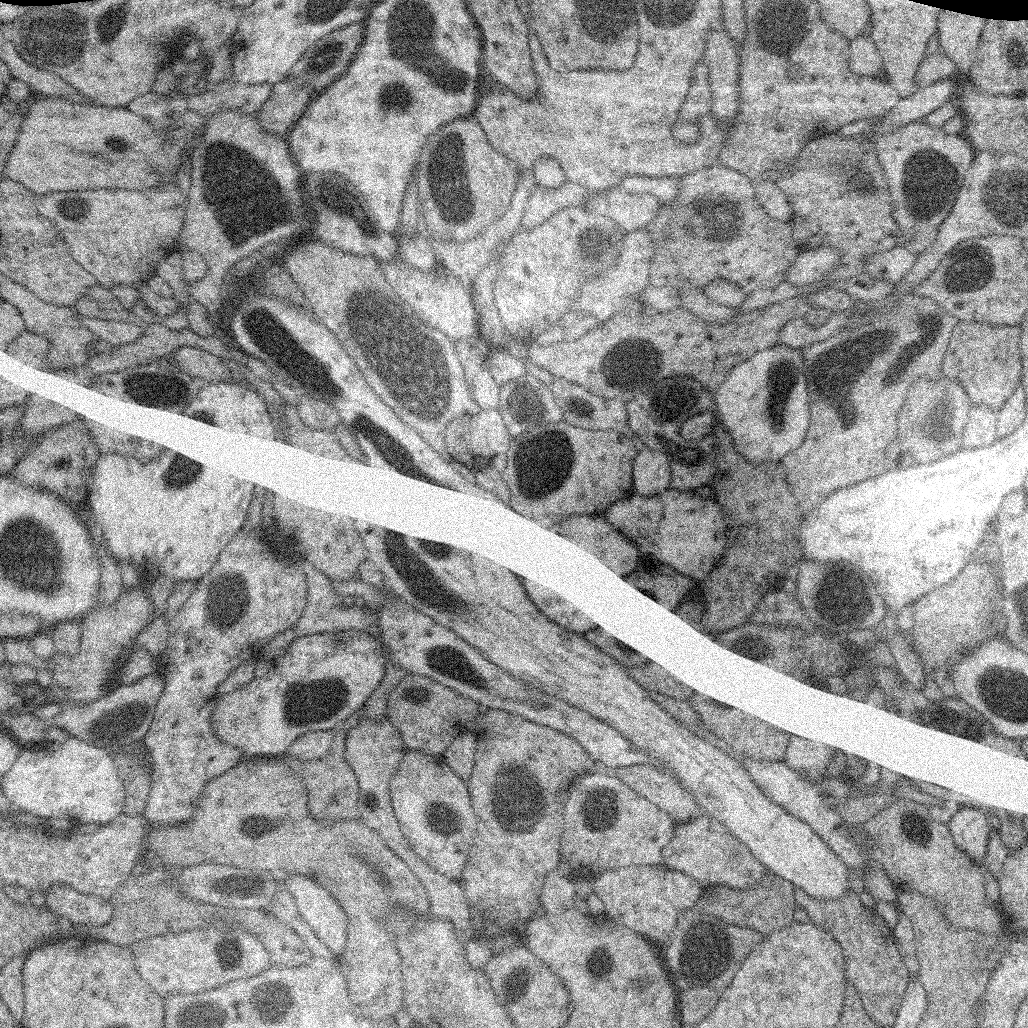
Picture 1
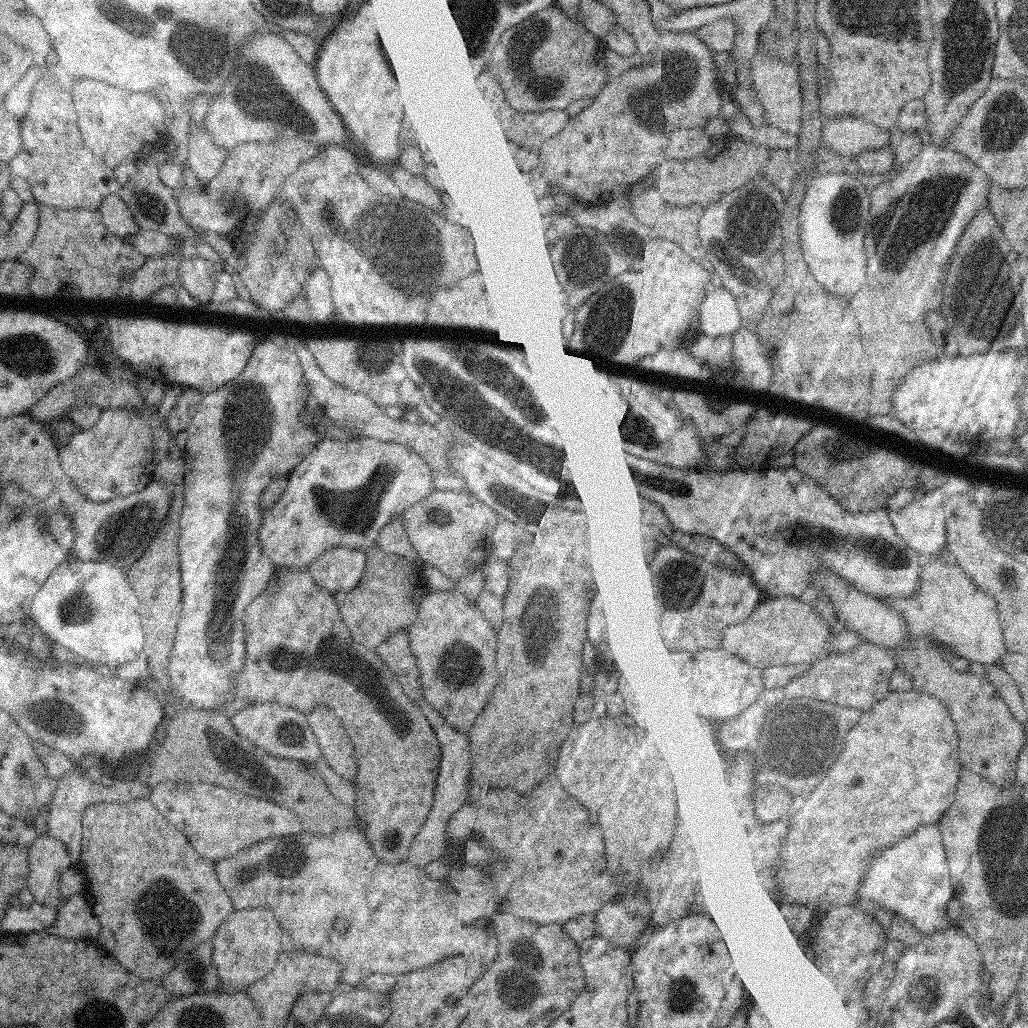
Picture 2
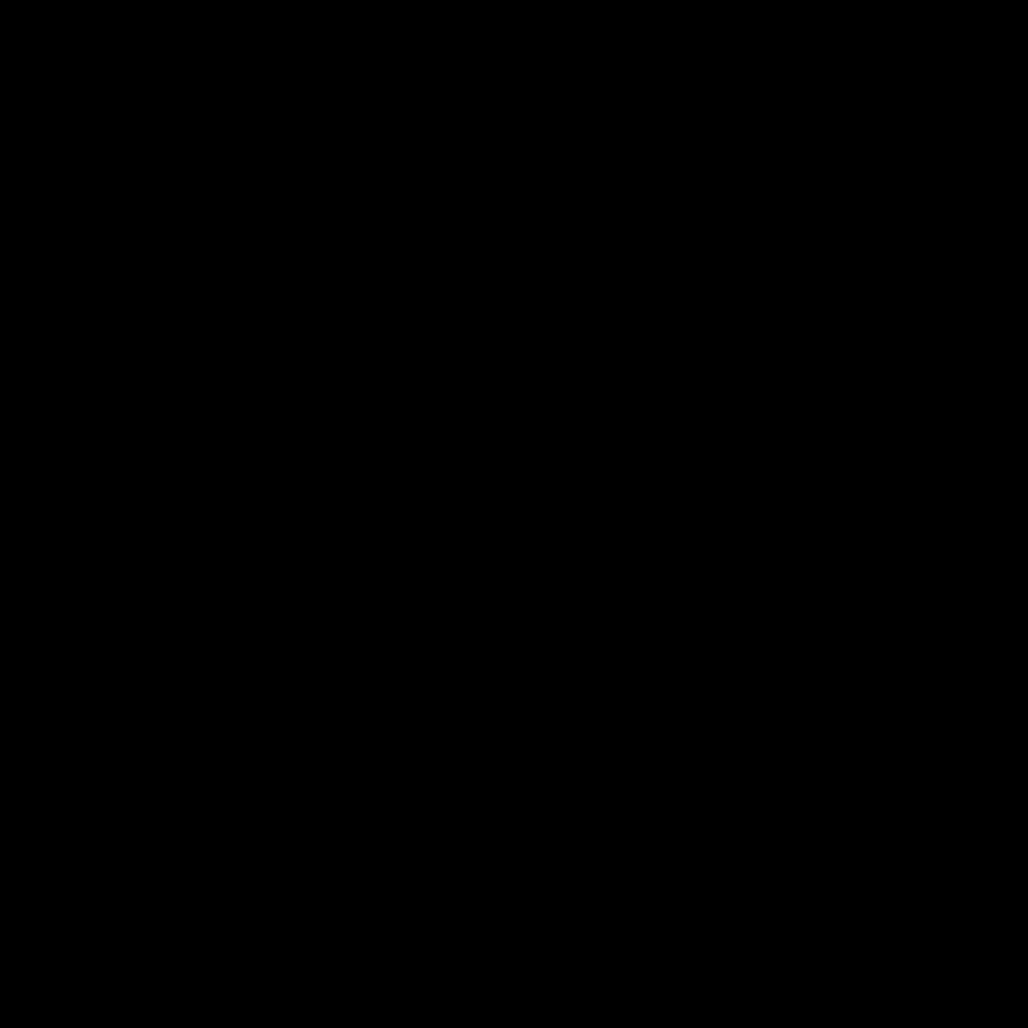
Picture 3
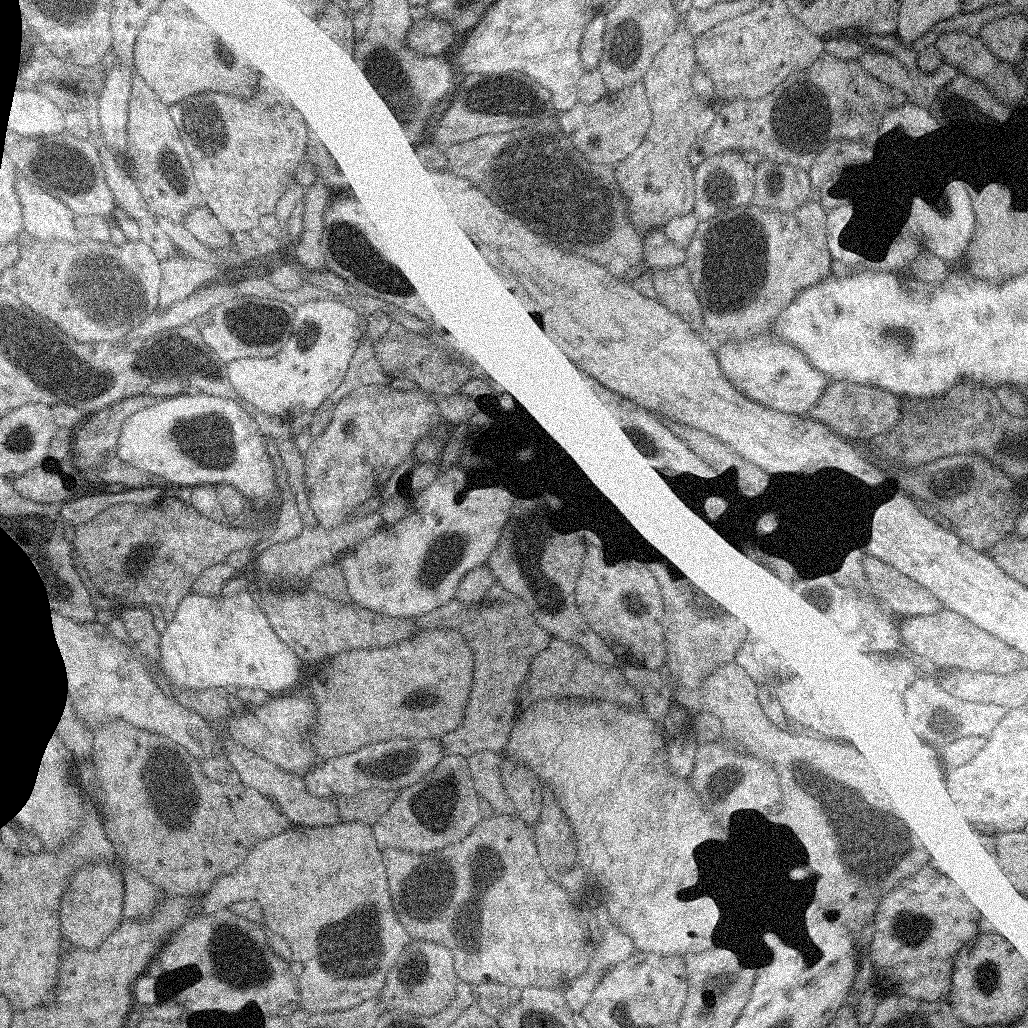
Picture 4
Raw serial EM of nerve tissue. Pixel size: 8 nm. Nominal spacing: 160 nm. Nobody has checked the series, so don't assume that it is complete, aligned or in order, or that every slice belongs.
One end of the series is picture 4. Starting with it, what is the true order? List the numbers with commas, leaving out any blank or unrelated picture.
4, 1, 2

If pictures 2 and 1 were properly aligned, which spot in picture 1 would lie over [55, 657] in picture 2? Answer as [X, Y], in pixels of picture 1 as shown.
[33, 818]

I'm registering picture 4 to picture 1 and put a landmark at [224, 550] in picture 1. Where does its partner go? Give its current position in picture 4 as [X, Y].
[337, 393]

